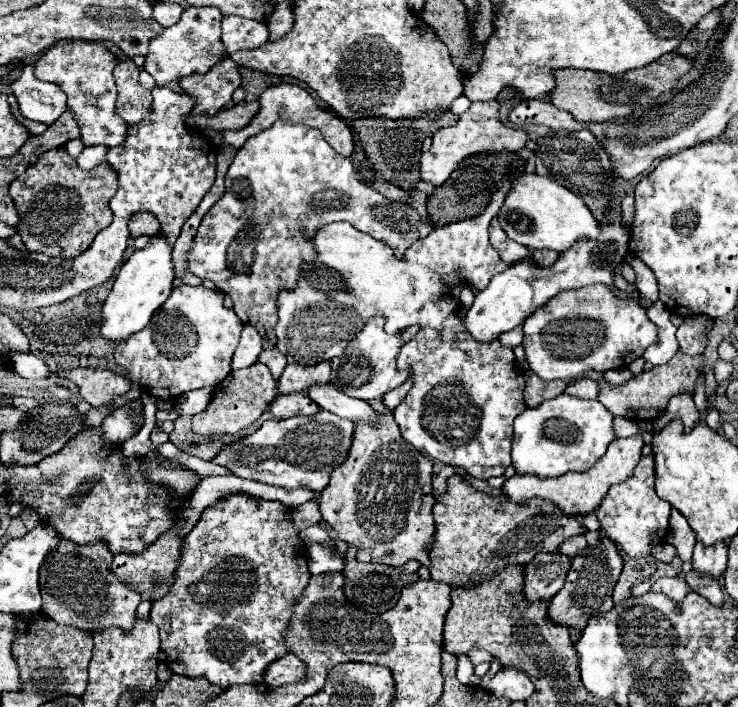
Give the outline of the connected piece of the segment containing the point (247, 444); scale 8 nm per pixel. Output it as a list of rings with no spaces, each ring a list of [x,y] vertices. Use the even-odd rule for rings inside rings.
[[[319,410],[313,416],[267,420],[255,434],[223,448],[213,462],[227,466],[239,478],[257,480],[287,490],[309,488],[313,492],[321,492],[329,484],[331,472],[345,462],[351,450],[353,432],[355,424],[351,420],[339,418],[327,410]]]

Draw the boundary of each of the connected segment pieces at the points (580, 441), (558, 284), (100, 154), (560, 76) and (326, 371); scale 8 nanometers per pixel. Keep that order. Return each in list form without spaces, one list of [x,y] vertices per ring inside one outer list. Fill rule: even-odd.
[[[559,394],[535,408],[527,408],[515,418],[513,468],[517,474],[557,478],[565,472],[587,472],[601,460],[609,442],[615,438],[613,414],[599,400],[581,400]]]
[[[613,212],[605,216],[601,220],[601,226],[603,230],[597,240],[579,240],[577,244],[573,244],[573,248],[569,248],[569,252],[559,254],[557,264],[553,264],[553,268],[541,268],[541,266],[531,266],[529,262],[517,262],[505,272],[493,276],[489,286],[475,294],[475,302],[467,310],[463,318],[465,332],[477,342],[497,340],[501,332],[523,324],[523,320],[529,314],[533,314],[541,304],[549,302],[553,294],[569,288],[581,288],[595,282],[605,282],[619,294],[619,290],[613,286],[611,274],[615,268],[619,268],[619,262],[623,262],[623,258],[627,256],[629,236],[621,226],[621,214]]]
[[[87,146],[87,148],[79,154],[79,158],[77,158],[79,168],[89,172],[89,170],[95,170],[99,164],[105,164],[105,162],[107,162],[107,160],[105,160],[107,150],[109,150],[109,148],[105,148],[105,146]]]
[[[671,52],[645,68],[627,72],[625,76],[609,76],[605,72],[595,72],[595,70],[565,68],[555,72],[557,86],[551,92],[549,102],[561,110],[571,112],[577,122],[609,122],[613,118],[625,118],[635,112],[649,110],[653,100],[669,92],[693,66],[695,62],[691,58]]]
[[[329,362],[315,364],[315,366],[289,364],[289,366],[285,366],[285,370],[283,370],[281,378],[279,378],[277,392],[281,396],[283,394],[307,392],[307,388],[311,388],[311,386],[327,384],[329,382],[329,374],[331,374],[331,364]]]

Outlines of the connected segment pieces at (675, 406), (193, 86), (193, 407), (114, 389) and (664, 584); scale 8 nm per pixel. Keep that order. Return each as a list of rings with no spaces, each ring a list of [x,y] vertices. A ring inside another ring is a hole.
[[[675,396],[673,400],[669,400],[669,406],[665,410],[665,416],[659,416],[655,420],[653,432],[661,432],[661,428],[665,428],[665,424],[669,424],[673,420],[681,420],[685,432],[689,432],[691,428],[697,426],[699,412],[697,412],[691,396]]]
[[[223,58],[207,74],[187,76],[179,84],[197,100],[193,112],[213,114],[221,110],[231,100],[233,90],[241,86],[241,74],[237,64],[233,64],[229,58]]]
[[[201,388],[201,390],[193,390],[179,397],[176,402],[177,412],[179,416],[193,416],[197,412],[201,412],[203,408],[207,408],[209,400],[213,396],[213,388]]]
[[[79,368],[79,370],[69,370],[69,372],[59,372],[59,376],[77,384],[81,396],[93,408],[113,406],[119,396],[125,396],[131,390],[131,382],[125,376],[115,374],[111,370]]]
[[[659,578],[659,580],[651,586],[651,590],[653,590],[653,592],[661,592],[661,594],[665,594],[667,598],[679,602],[679,600],[685,598],[685,594],[687,594],[691,588],[689,588],[687,582],[681,580],[681,578]]]

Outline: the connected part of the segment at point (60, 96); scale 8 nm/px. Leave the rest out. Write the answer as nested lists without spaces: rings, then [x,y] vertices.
[[[25,66],[23,74],[11,84],[21,114],[29,120],[53,124],[67,110],[67,96],[57,84],[35,78],[33,66]]]

